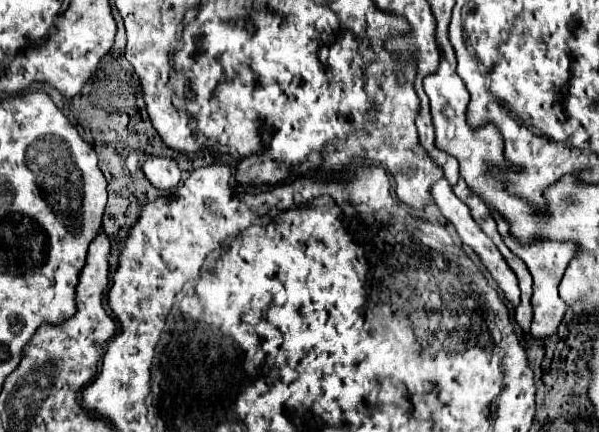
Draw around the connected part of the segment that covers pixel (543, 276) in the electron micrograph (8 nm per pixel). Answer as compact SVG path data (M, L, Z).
M496 217L496 223L498 223L498 233L502 235L508 249L512 249L514 255L526 263L526 267L530 269L530 273L534 277L534 295L532 295L534 319L532 319L530 333L534 337L548 337L548 335L556 333L556 327L560 325L560 321L566 313L566 303L556 293L558 283L560 283L568 263L572 261L574 255L580 253L580 249L572 241L550 241L550 239L534 239L528 245L520 245L520 241L514 241L514 237L510 237L510 225L506 225L506 221L502 221L502 217Z

